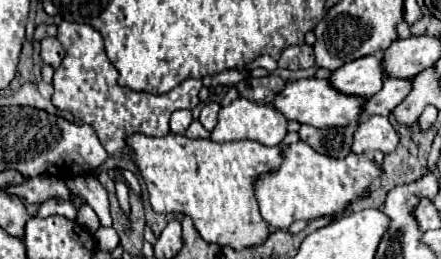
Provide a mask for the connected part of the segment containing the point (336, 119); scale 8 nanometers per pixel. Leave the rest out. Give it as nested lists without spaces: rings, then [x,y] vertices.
[[[307,78],[307,80],[295,80],[289,82],[275,98],[273,108],[279,110],[287,120],[297,120],[299,124],[311,124],[315,128],[331,128],[331,126],[345,126],[349,122],[357,124],[363,114],[363,98],[359,96],[345,96],[331,88],[327,80],[319,78]]]

